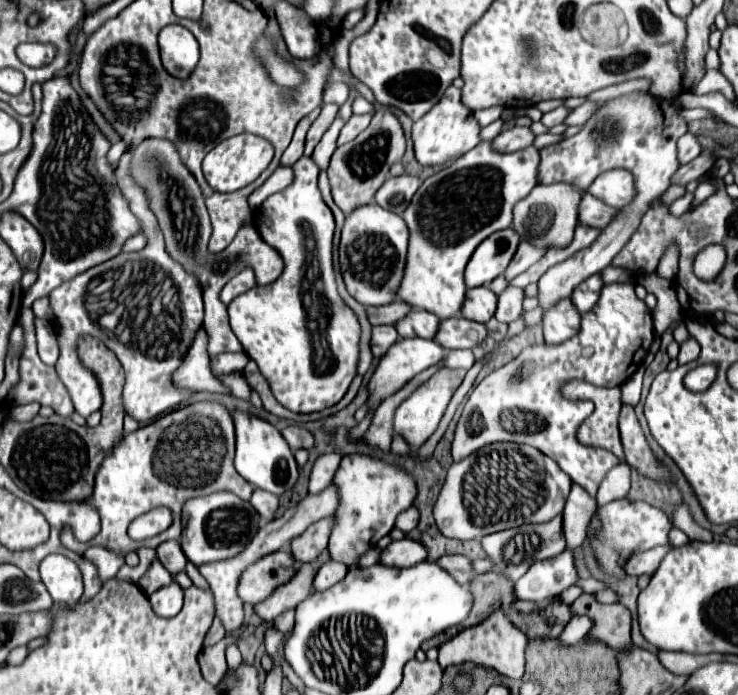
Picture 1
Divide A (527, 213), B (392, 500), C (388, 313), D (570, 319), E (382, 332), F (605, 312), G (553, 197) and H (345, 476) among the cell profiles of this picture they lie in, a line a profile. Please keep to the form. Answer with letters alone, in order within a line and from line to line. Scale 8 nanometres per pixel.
A G
B H
C
D
E
F

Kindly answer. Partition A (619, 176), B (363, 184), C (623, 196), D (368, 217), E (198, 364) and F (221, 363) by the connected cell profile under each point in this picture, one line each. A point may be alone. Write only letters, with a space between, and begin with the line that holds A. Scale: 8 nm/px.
A C
B
D
E
F

